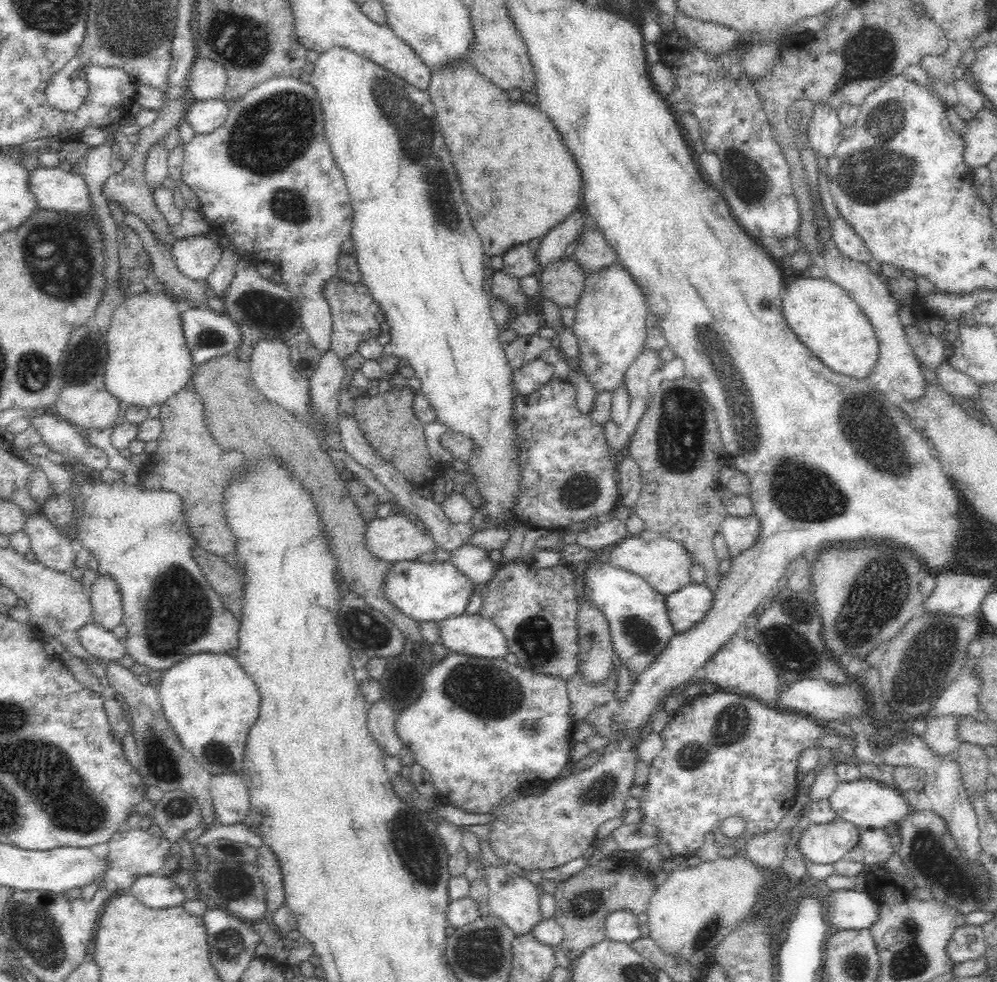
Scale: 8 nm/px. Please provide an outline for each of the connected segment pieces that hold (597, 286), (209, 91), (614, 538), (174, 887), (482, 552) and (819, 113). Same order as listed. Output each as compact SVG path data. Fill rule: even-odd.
M619 262L606 268L590 272L585 279L585 288L575 307L574 335L578 338L580 354L578 360L582 374L588 378L596 393L614 393L618 384L624 380L625 372L632 359L640 352L646 340L647 303L642 290L633 277Z
M198 56L187 76L188 88L197 101L220 99L228 84L226 68L216 60Z
M610 519L605 523L581 531L575 539L576 544L595 553L604 547L618 544L629 536L631 535L626 529L626 520Z
M157 873L145 875L130 886L128 892L132 893L148 908L162 910L182 906L186 900L186 893L174 880L160 876Z
M464 544L451 551L451 561L478 587L492 580L496 572L496 563L490 559L488 550L476 544Z
M824 101L814 102L806 130L809 145L816 153L828 158L840 142L842 127L836 108Z

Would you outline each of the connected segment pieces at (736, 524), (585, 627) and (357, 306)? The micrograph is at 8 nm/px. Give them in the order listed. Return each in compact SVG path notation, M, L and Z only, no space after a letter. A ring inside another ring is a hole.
M756 513L737 517L728 515L720 528L731 557L754 547L760 537L760 521Z
M590 599L582 600L577 616L580 631L578 672L588 681L606 679L612 668L612 635L606 613Z
M336 275L325 287L325 296L330 303L333 315L333 334L330 349L340 359L345 359L356 351L360 341L376 339L382 333L382 324L386 322L384 311L361 281L352 284Z

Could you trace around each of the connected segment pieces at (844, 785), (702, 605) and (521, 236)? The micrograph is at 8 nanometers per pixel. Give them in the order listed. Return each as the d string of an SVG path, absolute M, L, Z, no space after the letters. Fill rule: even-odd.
M862 777L858 780L842 782L828 799L832 811L838 818L844 818L862 829L882 829L896 822L904 821L915 811L902 795L880 781Z
M703 582L688 583L678 592L666 595L668 616L676 633L684 632L702 620L710 612L714 600L714 592Z
M471 62L432 70L431 73L432 80L427 91L435 108L434 121L446 138L450 156L458 170L460 188L468 204L470 220L474 230L480 234L486 255L503 257L510 248L527 245L534 238L544 237L571 212L582 207L580 171L561 141L557 128L538 106L532 106L524 100L512 102L507 91L500 90L485 79Z

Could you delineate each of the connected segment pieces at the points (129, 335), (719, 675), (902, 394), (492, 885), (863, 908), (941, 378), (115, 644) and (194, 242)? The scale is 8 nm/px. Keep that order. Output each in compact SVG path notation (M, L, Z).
M147 291L125 297L113 312L105 339L108 347L107 388L129 412L133 408L161 406L185 389L186 382L193 376L195 364L185 336L182 309L169 292Z
M742 632L731 636L728 642L703 666L704 680L717 684L718 690L752 696L758 701L776 706L780 696L779 672L772 667L771 660L760 652L756 641L748 639Z
M811 184L809 185L808 194L810 194L810 202L812 202L817 248L820 250L819 264L826 270L826 279L846 290L848 295L864 311L864 315L868 316L878 338L880 354L867 378L878 392L883 394L895 393L899 400L904 400L910 404L921 402L928 393L927 385L929 382L922 374L922 366L920 366L920 360L914 352L914 347L907 341L905 327L900 324L900 314L898 314L900 306L890 297L884 282L870 270L867 264L853 260L841 252L840 247L836 245L836 241L833 239L830 216L826 212L826 206L822 204L820 191L818 188L812 188Z
M504 866L484 867L487 880L489 880L488 908L492 914L498 915L508 925L516 936L526 936L532 933L536 924L543 919L540 910L540 889L538 884L532 884L529 880L516 873L507 871Z
M856 890L832 891L827 898L826 924L838 929L870 929L880 920L882 907L870 896Z
M946 361L936 370L938 386L961 401L973 400L980 393L980 384L973 378L950 368Z
M88 623L77 631L77 636L90 656L100 655L110 660L122 660L128 656L126 641L118 640L112 630L100 625Z
M203 235L178 239L171 249L178 269L191 280L205 281L220 263L223 249Z

